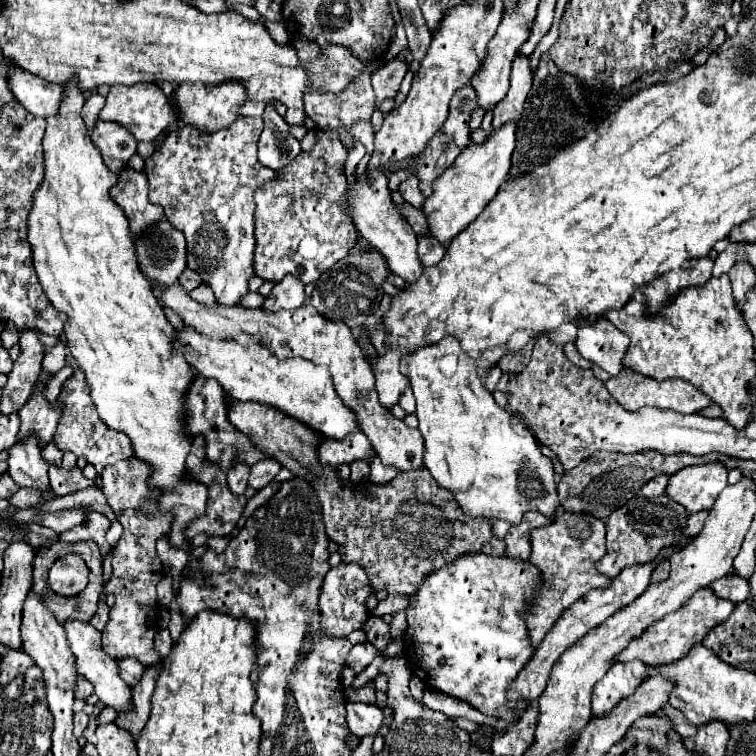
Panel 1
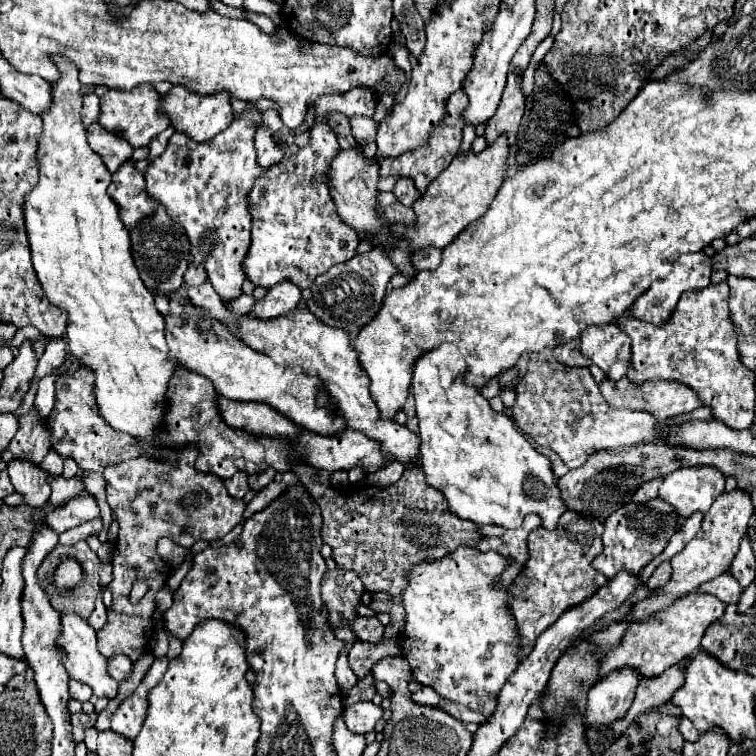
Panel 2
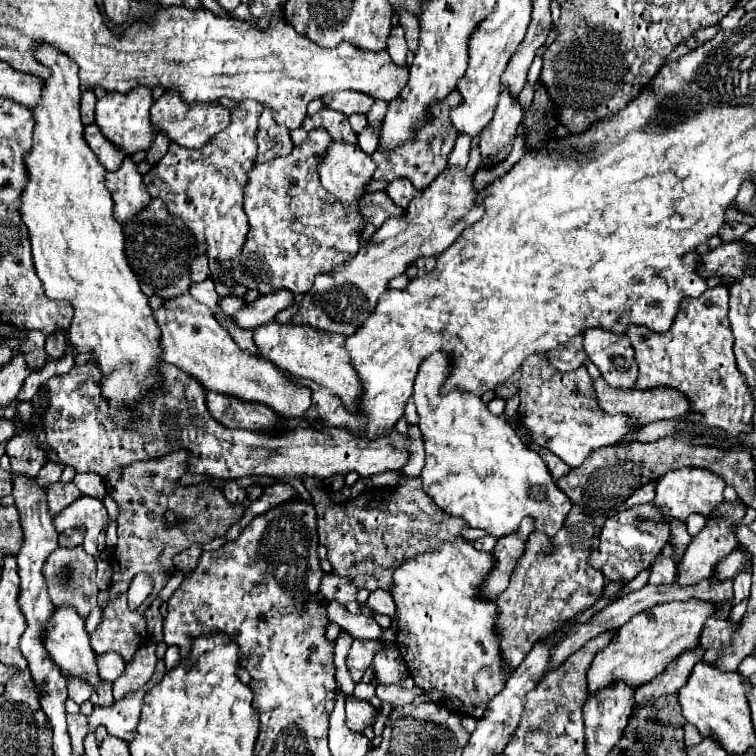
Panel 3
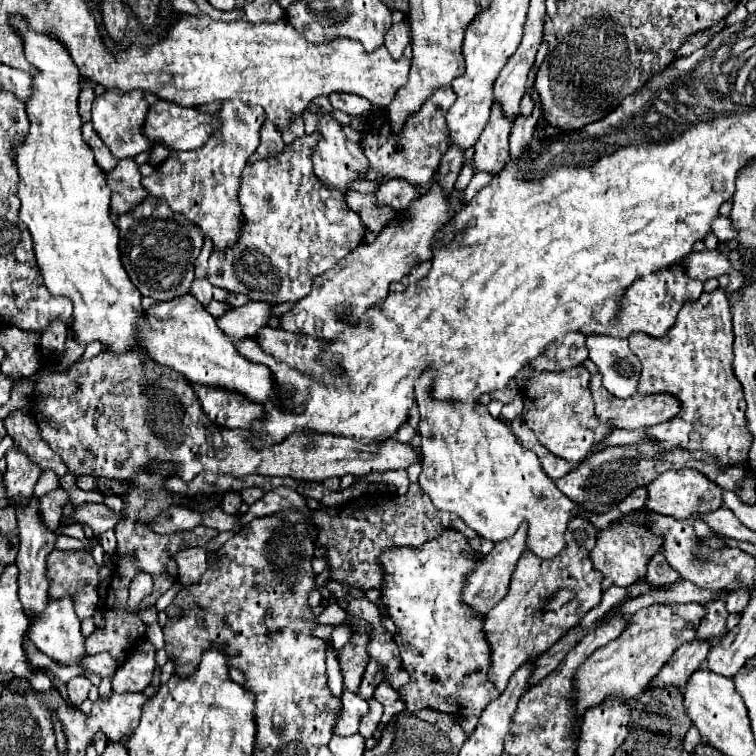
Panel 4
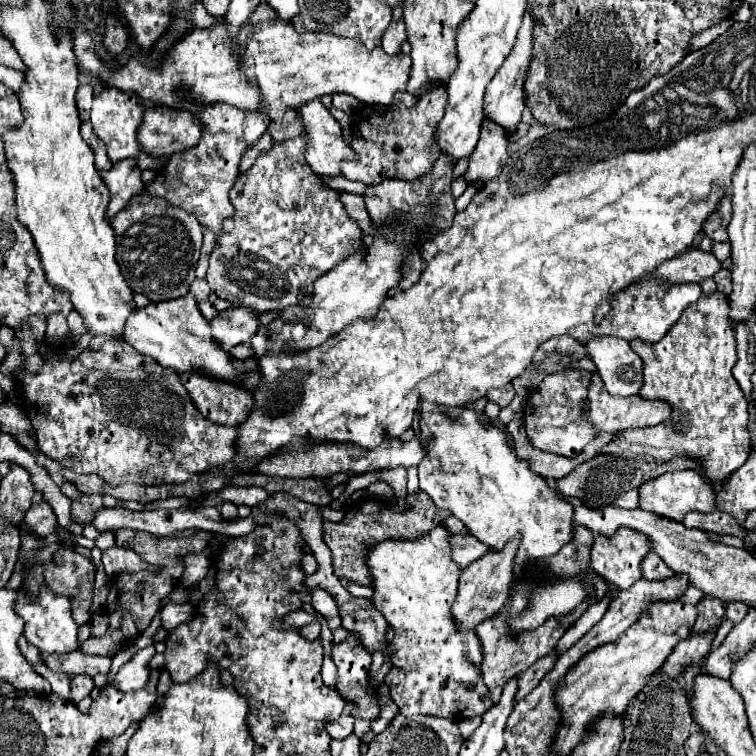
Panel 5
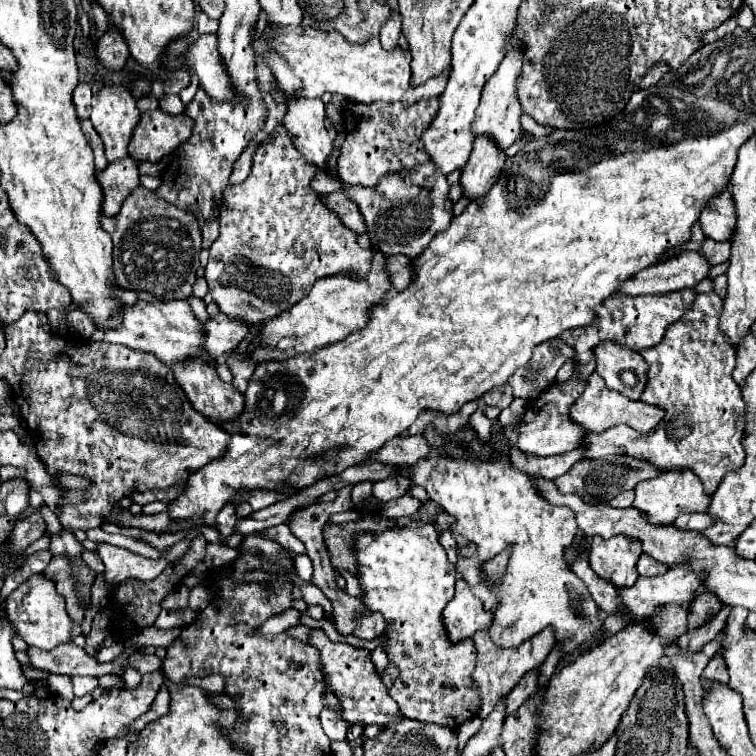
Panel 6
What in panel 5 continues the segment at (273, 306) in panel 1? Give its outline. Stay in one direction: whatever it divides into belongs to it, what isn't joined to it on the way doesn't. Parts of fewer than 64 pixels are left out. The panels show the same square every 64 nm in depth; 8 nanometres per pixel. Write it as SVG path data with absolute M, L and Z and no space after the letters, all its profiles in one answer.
M230 308L212 320L212 338L220 348L230 350L236 344L250 342L260 326L260 314L252 308Z

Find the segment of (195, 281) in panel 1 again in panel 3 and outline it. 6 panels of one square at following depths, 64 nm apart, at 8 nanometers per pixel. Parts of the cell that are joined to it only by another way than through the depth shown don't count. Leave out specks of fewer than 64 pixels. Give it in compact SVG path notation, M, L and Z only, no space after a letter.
M196 258L196 260L192 262L192 272L190 272L190 280L192 280L192 284L196 284L196 282L204 282L208 277L210 277L208 260L204 260L204 258Z

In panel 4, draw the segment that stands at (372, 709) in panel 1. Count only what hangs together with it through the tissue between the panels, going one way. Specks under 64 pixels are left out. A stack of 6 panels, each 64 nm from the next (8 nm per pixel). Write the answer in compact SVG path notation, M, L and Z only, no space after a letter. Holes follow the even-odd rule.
M336 626L334 634L332 634L332 646L334 646L334 656L340 656L340 650L344 648L344 644L352 638L352 630L348 626ZM344 688L342 706L344 706L344 710L342 710L342 716L340 716L334 732L336 732L336 734L342 734L342 736L356 734L362 716L368 714L368 702L362 700L362 698L358 698L352 690Z

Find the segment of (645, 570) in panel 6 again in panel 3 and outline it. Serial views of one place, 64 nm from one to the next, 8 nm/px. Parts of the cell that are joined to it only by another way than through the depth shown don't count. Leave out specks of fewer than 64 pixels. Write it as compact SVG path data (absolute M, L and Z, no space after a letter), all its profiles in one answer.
M658 556L650 568L650 584L672 584L676 576L676 566L672 558Z

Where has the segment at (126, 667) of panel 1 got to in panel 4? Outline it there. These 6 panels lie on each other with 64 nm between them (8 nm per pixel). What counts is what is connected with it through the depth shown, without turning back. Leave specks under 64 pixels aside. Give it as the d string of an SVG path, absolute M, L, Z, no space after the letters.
M102 652L102 654L94 654L94 656L88 656L84 658L84 668L102 676L102 678L112 678L116 674L116 668L118 668L118 660L108 654L108 652Z

